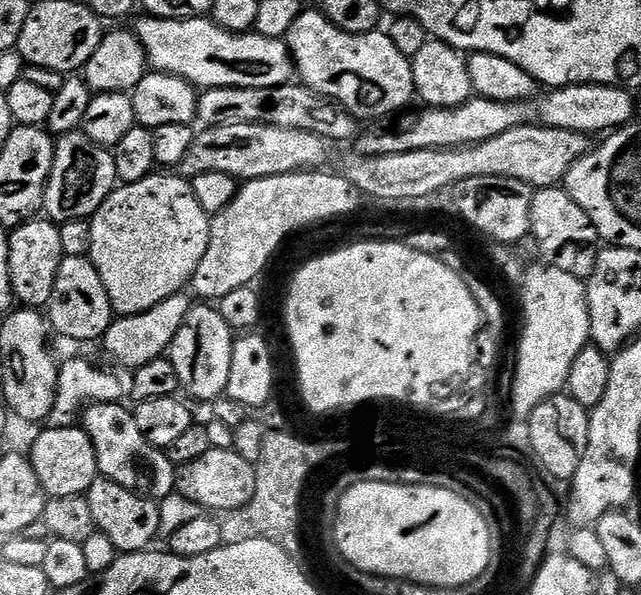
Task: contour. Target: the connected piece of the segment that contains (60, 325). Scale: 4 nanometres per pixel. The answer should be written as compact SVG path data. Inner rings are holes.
M65 255L56 265L56 277L52 280L52 293L46 305L46 320L60 336L69 336L72 340L90 340L99 337L114 319L114 309L106 290L102 286L102 278L98 278L98 270L87 255Z

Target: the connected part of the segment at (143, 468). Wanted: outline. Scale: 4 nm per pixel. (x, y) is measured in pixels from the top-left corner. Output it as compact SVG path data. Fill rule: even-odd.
M92 402L83 409L82 427L96 451L96 472L103 479L140 494L148 494L152 488L155 499L164 499L175 491L178 475L162 453L148 448L149 437L137 426L135 415L124 407L123 403Z

